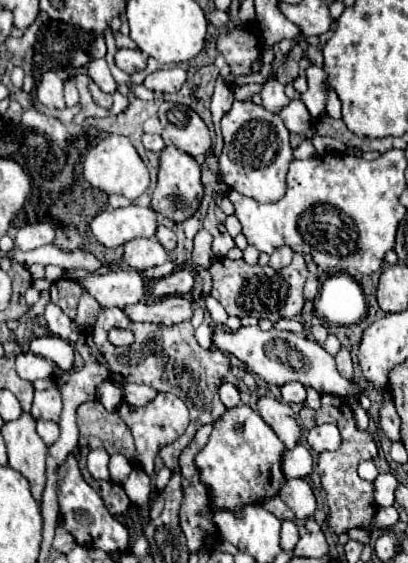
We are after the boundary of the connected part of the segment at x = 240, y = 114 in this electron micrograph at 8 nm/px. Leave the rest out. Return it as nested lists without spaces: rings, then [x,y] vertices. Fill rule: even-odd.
[[[234,102],[232,110],[222,118],[222,136],[224,150],[220,156],[220,174],[224,182],[256,202],[276,202],[286,192],[286,174],[288,164],[292,162],[292,150],[282,118],[274,112],[268,112],[262,106],[252,102]]]

